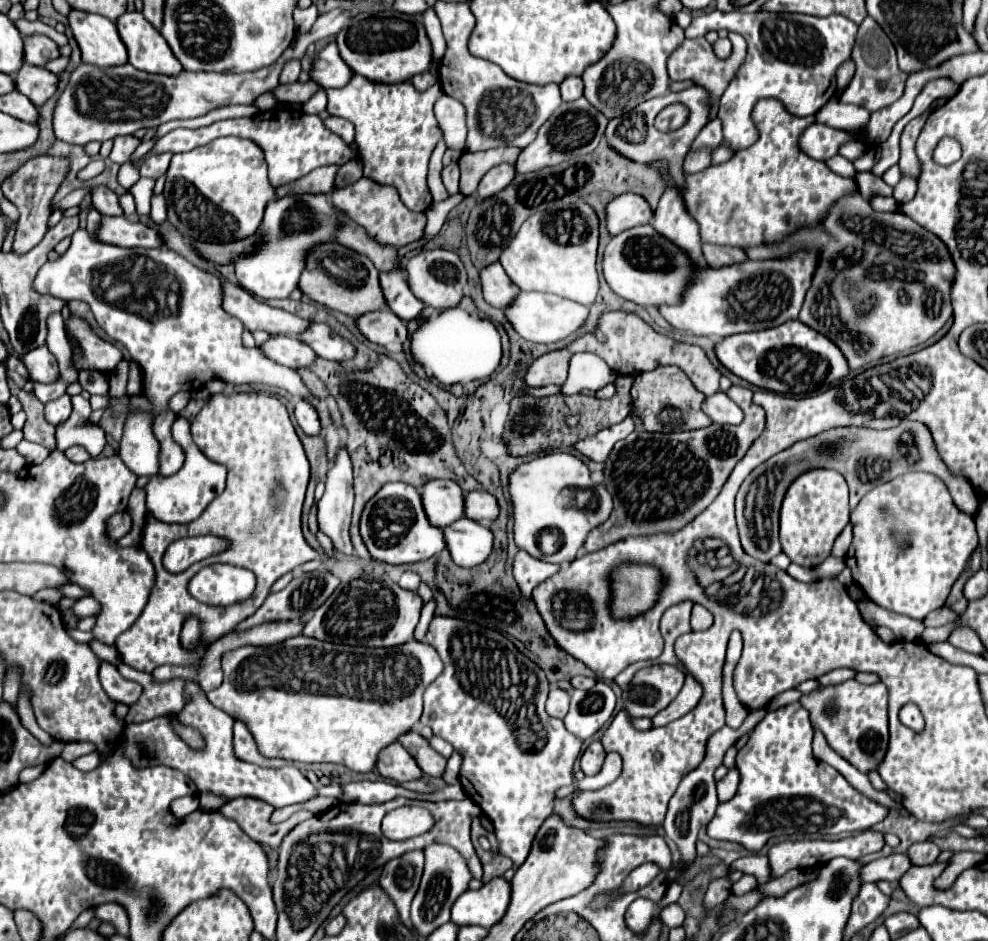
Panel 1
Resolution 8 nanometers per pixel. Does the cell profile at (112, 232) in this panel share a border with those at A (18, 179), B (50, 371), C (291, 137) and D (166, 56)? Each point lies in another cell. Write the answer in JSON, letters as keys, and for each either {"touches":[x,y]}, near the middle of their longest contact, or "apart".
{"A":"apart","B":"apart","C":"apart","D":"apart"}

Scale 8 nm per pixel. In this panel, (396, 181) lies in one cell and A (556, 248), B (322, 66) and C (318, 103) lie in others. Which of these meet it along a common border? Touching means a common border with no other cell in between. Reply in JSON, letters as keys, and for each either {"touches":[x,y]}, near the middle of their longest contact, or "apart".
{"A":"apart","B":{"touches":[341,86]},"C":{"touches":[326,99]}}

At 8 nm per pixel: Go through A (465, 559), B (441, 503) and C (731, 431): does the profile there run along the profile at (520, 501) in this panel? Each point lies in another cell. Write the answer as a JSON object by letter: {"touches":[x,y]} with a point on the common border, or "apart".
{"A":"apart","B":"apart","C":{"touches":[605,519]}}

